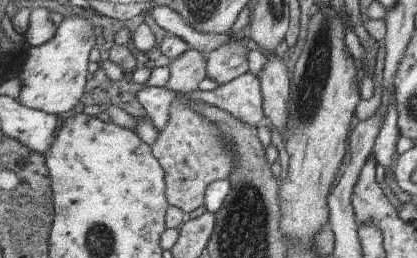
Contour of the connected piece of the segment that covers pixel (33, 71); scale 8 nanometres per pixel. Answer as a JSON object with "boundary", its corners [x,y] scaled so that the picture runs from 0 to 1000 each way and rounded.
{"boundary":[[[158,62],[134,93],[127,140],[101,174],[72,182],[46,256],[41,302],[48,310],[43,399],[129,453],[168,430],[189,391],[201,353],[211,287],[211,209],[228,178],[233,112],[211,85],[206,62]]]}

